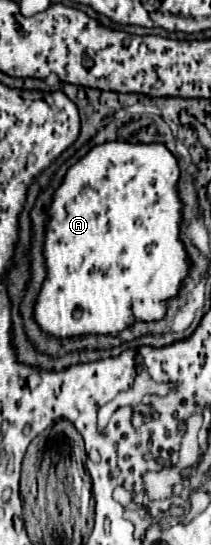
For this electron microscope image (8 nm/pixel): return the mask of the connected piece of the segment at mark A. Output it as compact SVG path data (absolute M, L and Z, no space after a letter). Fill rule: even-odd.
M107 141L103 145L95 145L87 155L83 155L75 165L71 165L61 181L61 185L53 193L51 207L47 207L47 231L45 231L45 265L47 265L47 277L37 293L35 307L33 307L33 319L41 327L43 333L57 337L57 339L71 339L71 337L87 337L87 335L119 335L127 327L133 327L135 323L151 323L165 317L169 301L179 295L179 289L189 275L191 261L187 255L187 247L181 239L181 215L183 215L183 201L179 197L179 159L167 149L163 143L129 143L129 141ZM123 163L135 163L135 193L131 193L131 179L127 179L127 185L123 181L121 167Z

